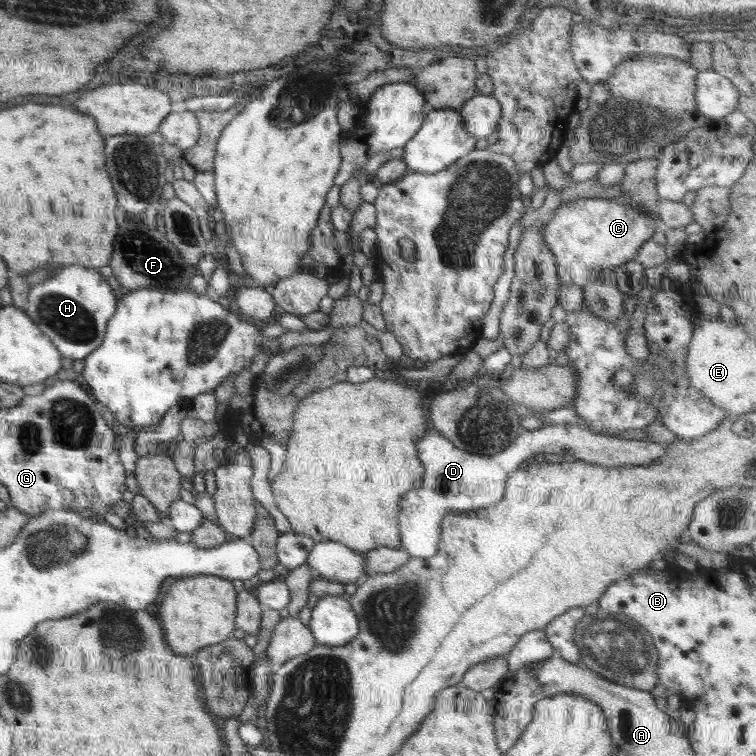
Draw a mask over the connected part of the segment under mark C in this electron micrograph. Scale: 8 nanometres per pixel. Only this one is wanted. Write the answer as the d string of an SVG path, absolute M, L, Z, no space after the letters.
M630 197L575 199L562 202L548 215L548 222L543 226L543 241L554 255L560 284L584 287L593 272L601 268L611 270L634 259L658 226L662 226L661 220L654 217L652 210L639 210Z

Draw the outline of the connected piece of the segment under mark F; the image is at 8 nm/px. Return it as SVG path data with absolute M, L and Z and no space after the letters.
M118 210L116 216L118 216L118 234L114 240L109 265L122 289L130 291L144 287L162 290L192 289L190 278L198 273L197 264L184 262L176 247L167 241L164 233L160 233L158 229L148 229L142 215L128 216L124 210Z

